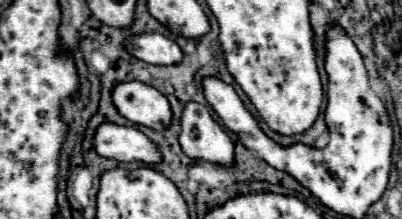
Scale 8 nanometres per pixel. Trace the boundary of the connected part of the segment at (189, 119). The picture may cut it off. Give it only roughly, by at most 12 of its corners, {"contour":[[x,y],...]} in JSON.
{"contour":[[188,102],[180,146],[186,156],[232,166],[234,144],[208,108]]}

